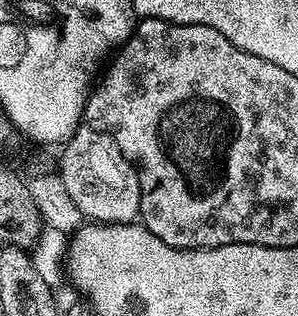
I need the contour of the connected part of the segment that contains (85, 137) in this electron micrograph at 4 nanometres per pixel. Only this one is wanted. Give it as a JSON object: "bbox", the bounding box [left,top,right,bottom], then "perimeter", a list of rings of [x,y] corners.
{"bbox":[57,124,139,224],"perimeter":[[[83,124],[64,143],[61,151],[57,172],[72,202],[86,219],[101,224],[133,224],[139,220],[139,173],[125,158],[125,154],[121,154],[113,138]]]}

